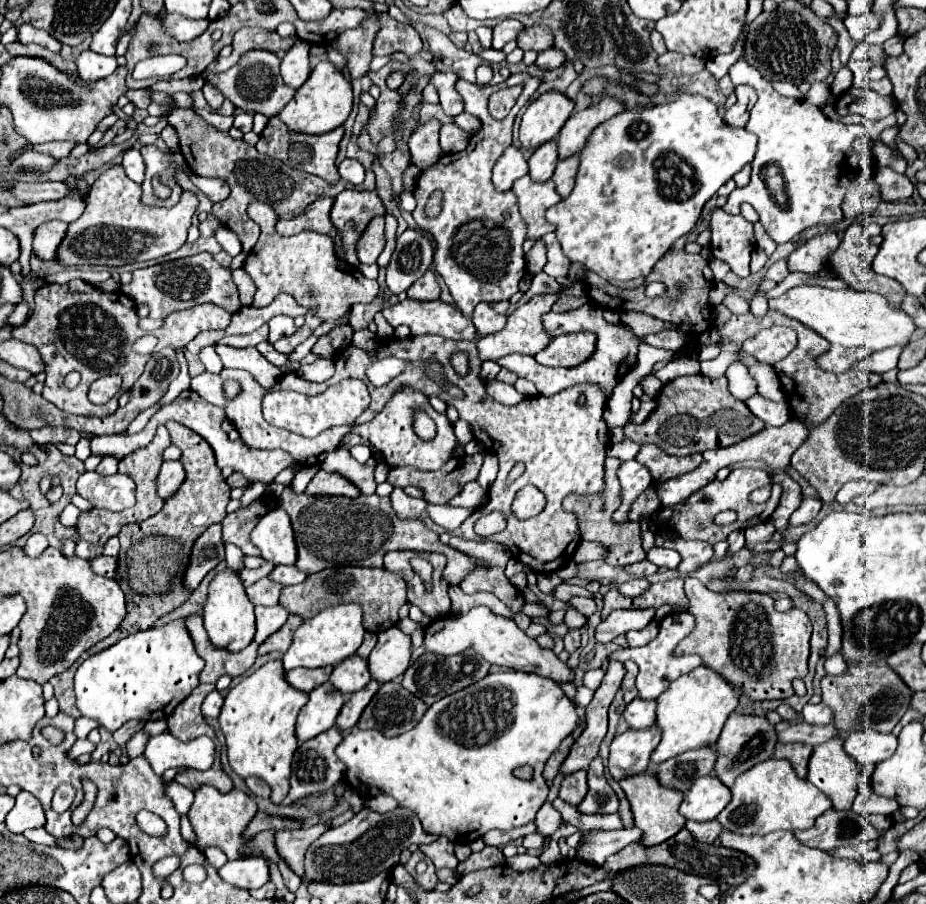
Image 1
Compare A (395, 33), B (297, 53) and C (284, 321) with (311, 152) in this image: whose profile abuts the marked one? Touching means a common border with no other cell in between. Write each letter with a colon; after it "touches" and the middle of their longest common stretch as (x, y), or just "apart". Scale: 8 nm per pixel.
A: apart
B: apart
C: apart

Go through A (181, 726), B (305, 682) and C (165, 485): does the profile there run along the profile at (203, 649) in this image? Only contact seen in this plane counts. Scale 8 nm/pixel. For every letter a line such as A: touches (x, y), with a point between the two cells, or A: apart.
A: touches (208, 683)
B: apart
C: apart

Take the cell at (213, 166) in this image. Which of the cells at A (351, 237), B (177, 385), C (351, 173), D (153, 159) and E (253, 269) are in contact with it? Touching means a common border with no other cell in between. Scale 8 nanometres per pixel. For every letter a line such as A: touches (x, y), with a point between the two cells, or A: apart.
A: touches (344, 190)
B: apart
C: touches (348, 181)
D: touches (183, 157)
E: touches (256, 222)

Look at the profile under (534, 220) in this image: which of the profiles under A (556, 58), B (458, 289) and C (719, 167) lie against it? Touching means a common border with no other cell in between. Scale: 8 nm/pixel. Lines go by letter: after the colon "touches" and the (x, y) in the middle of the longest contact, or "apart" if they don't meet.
A: apart
B: touches (520, 212)
C: touches (547, 219)

